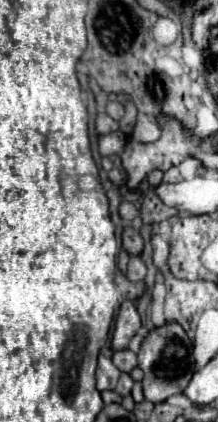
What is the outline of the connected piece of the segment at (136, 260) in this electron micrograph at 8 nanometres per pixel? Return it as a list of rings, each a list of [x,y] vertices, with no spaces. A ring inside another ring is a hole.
[[[130,257],[126,277],[130,281],[142,281],[146,277],[146,265],[144,265],[144,261],[140,257]]]

